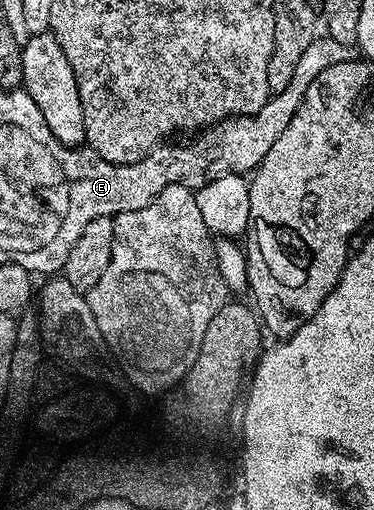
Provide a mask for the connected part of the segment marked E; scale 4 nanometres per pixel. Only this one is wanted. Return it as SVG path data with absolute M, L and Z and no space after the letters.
M326 33L320 34L313 41L309 41L309 49L305 49L301 61L297 61L297 69L289 85L274 92L266 105L255 115L235 115L211 127L202 128L192 138L196 138L192 143L175 143L172 147L156 145L137 163L110 163L101 158L96 151L61 145L61 141L57 141L57 137L49 133L45 117L35 117L31 121L33 125L25 133L47 149L55 167L61 173L67 191L65 213L61 215L59 223L89 225L89 221L97 217L114 217L121 212L136 211L147 207L157 197L157 193L161 193L161 189L165 189L171 183L198 189L222 175L254 172L265 157L265 153L273 149L273 141L281 137L285 125L293 121L293 113L297 113L305 97L305 89L313 85L313 77L317 77L321 69L329 69L329 65L341 65L341 61L353 61L356 57L357 51L354 46L341 45L341 41L333 41L333 37Z

